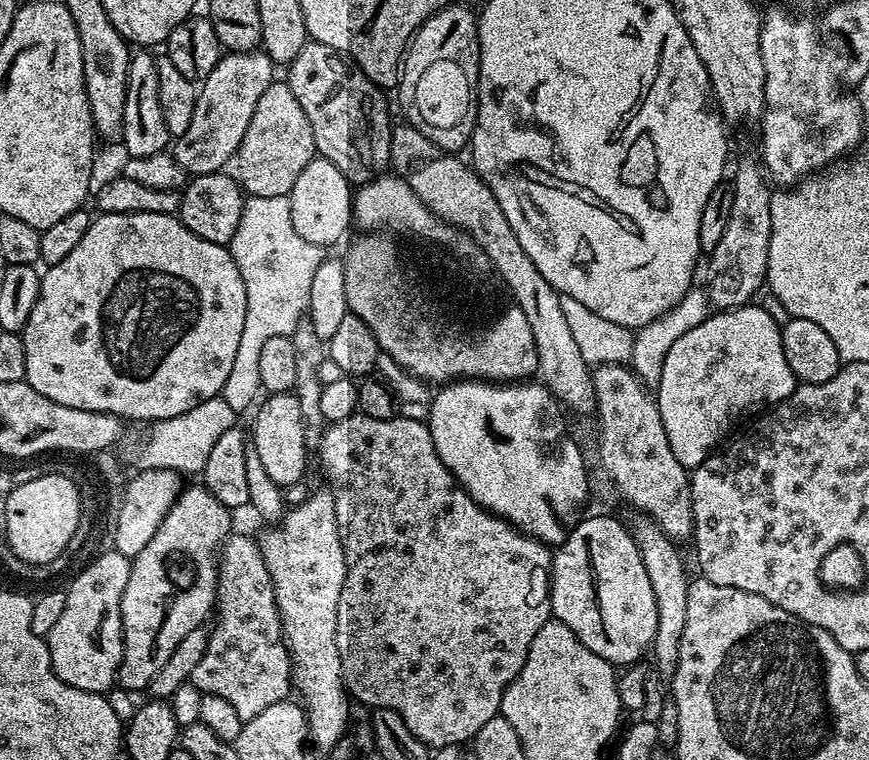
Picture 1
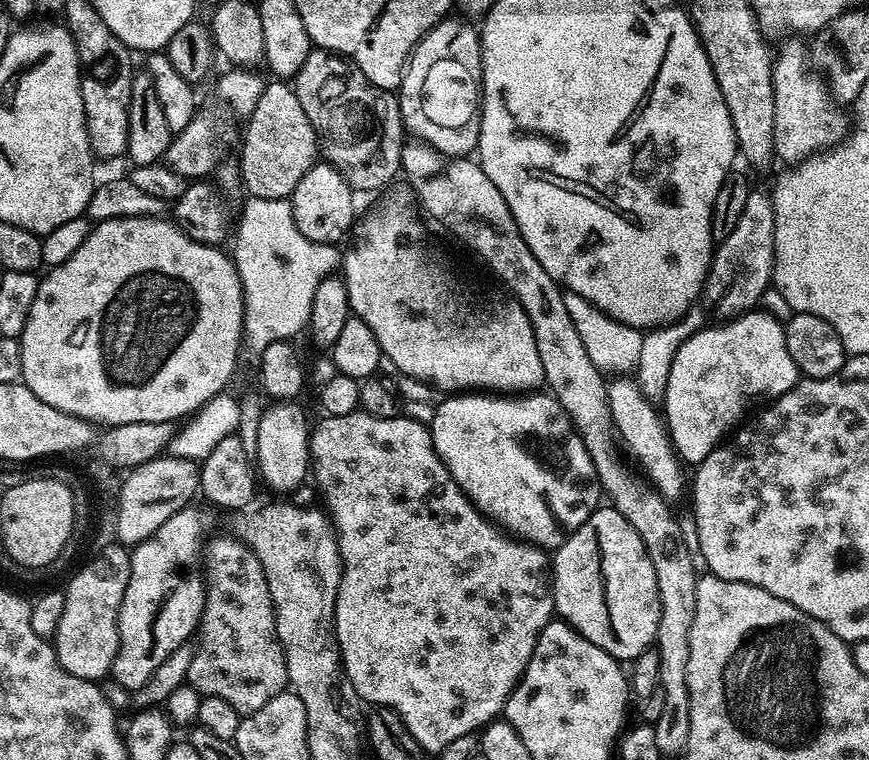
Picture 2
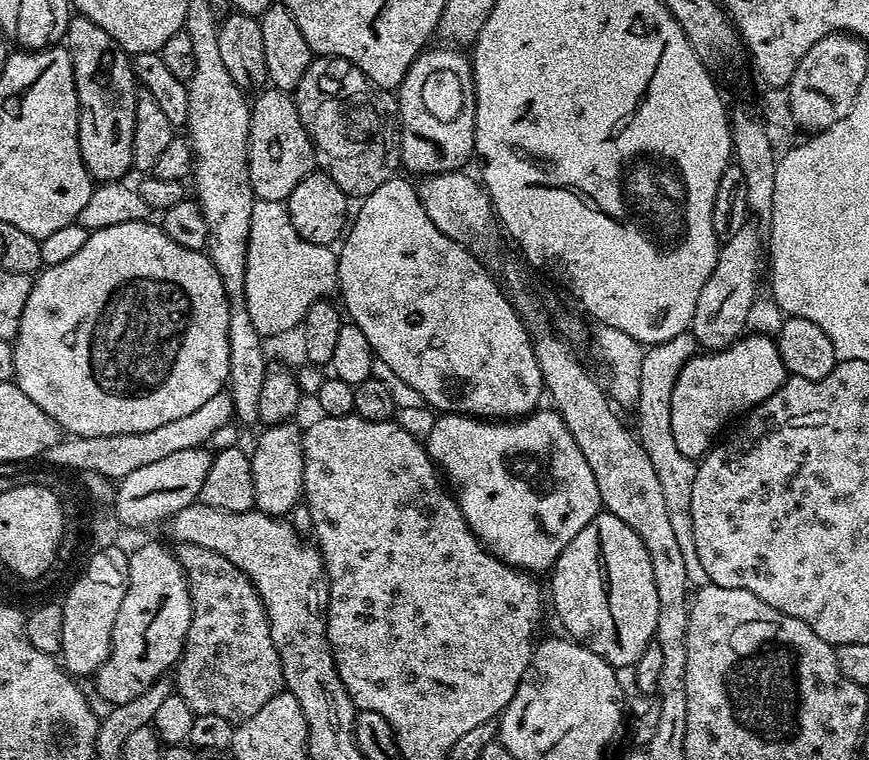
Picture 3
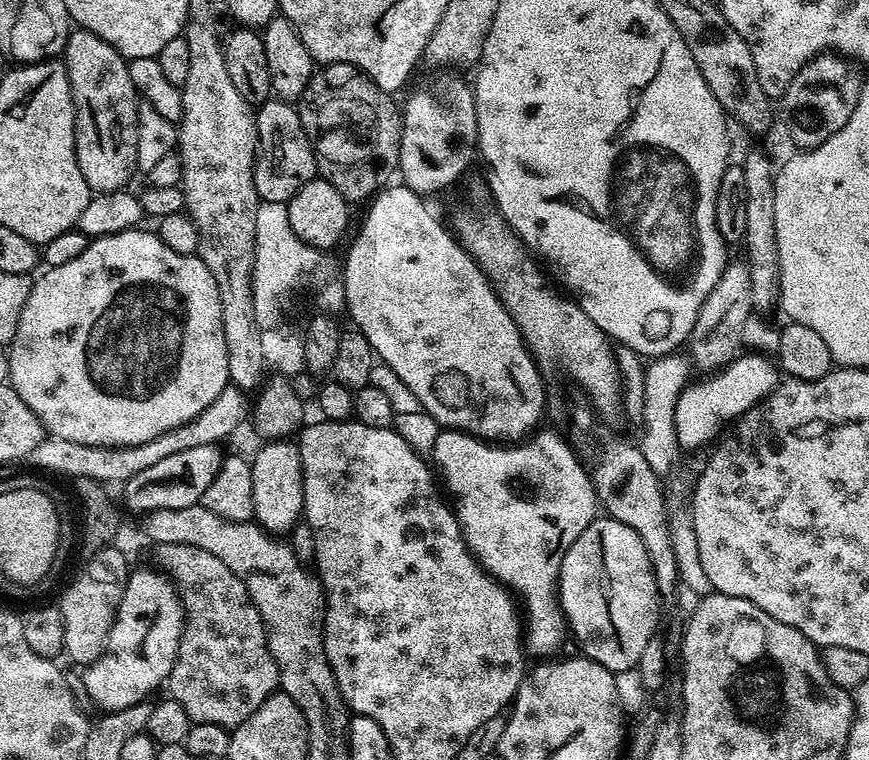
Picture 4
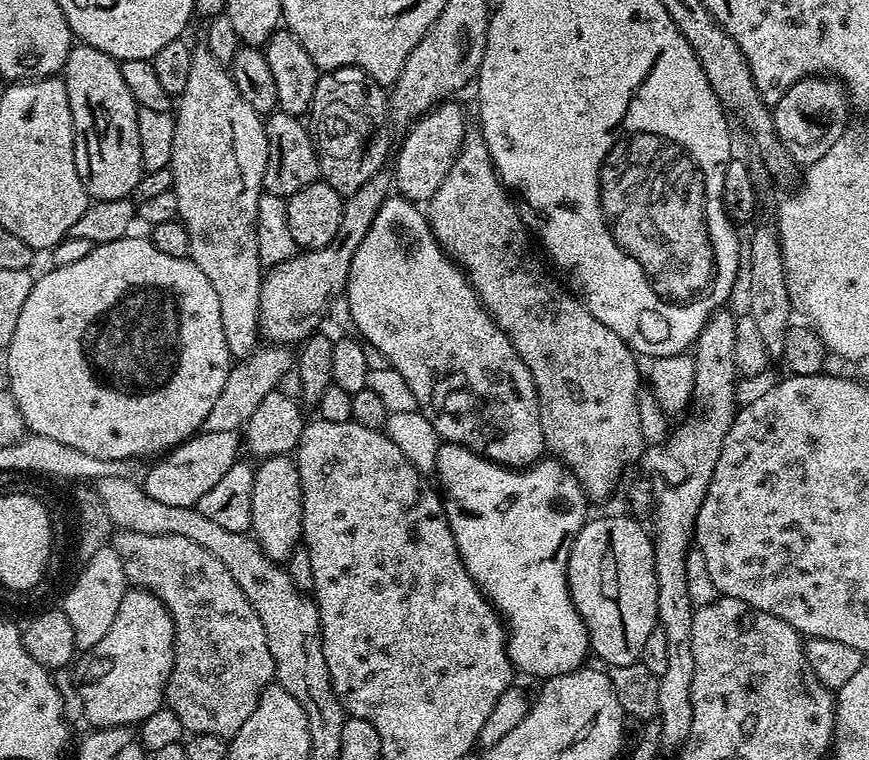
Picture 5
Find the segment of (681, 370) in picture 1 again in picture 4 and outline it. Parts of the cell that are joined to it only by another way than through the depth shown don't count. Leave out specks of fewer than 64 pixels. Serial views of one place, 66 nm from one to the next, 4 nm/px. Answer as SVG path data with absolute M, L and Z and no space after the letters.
M741 354L719 372L704 378L701 384L689 383L681 392L674 410L674 426L681 449L700 448L708 443L711 445L721 435L720 427L724 423L727 425L735 421L743 412L771 394L778 383L776 372L777 365L767 355Z

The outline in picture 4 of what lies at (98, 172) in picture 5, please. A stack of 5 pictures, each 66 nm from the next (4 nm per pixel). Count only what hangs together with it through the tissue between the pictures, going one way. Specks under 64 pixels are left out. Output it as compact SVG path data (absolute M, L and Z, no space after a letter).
M76 28L68 33L68 41L62 53L62 63L68 75L72 101L76 107L76 157L78 158L78 166L82 170L82 178L86 178L86 182L92 187L93 193L123 189L128 184L126 182L131 178L132 172L137 171L136 155L138 154L138 110L136 109L138 97L134 90L134 82L130 82L128 60L118 50L114 50L114 46L110 46L110 42L102 42L102 38L98 38L98 34L90 34L90 30L85 28Z

